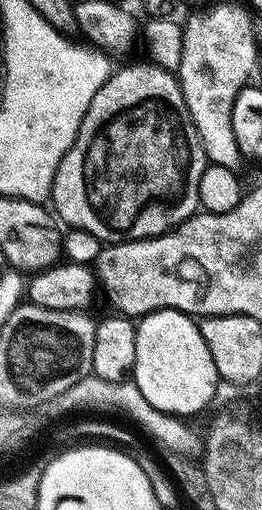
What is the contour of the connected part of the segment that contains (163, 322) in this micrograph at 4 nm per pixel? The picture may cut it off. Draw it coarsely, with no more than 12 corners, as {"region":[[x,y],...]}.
{"region":[[192,315],[138,319],[133,386],[201,413],[221,379]]}

